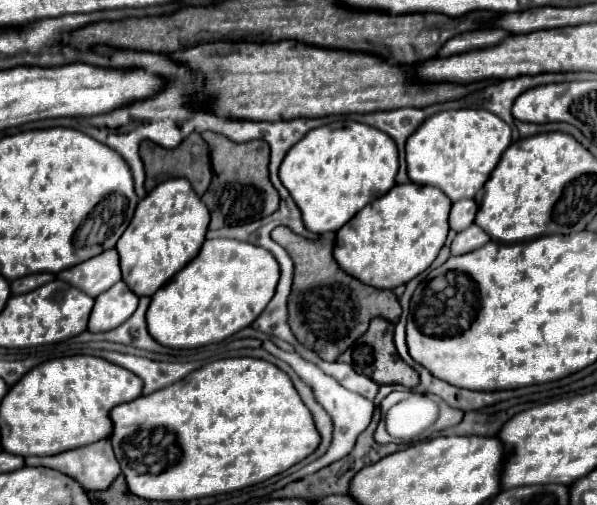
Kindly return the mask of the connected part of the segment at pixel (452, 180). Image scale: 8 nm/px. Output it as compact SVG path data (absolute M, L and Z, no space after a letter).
M450 109L426 119L406 141L408 177L442 189L452 201L474 197L510 145L510 127L486 109Z

